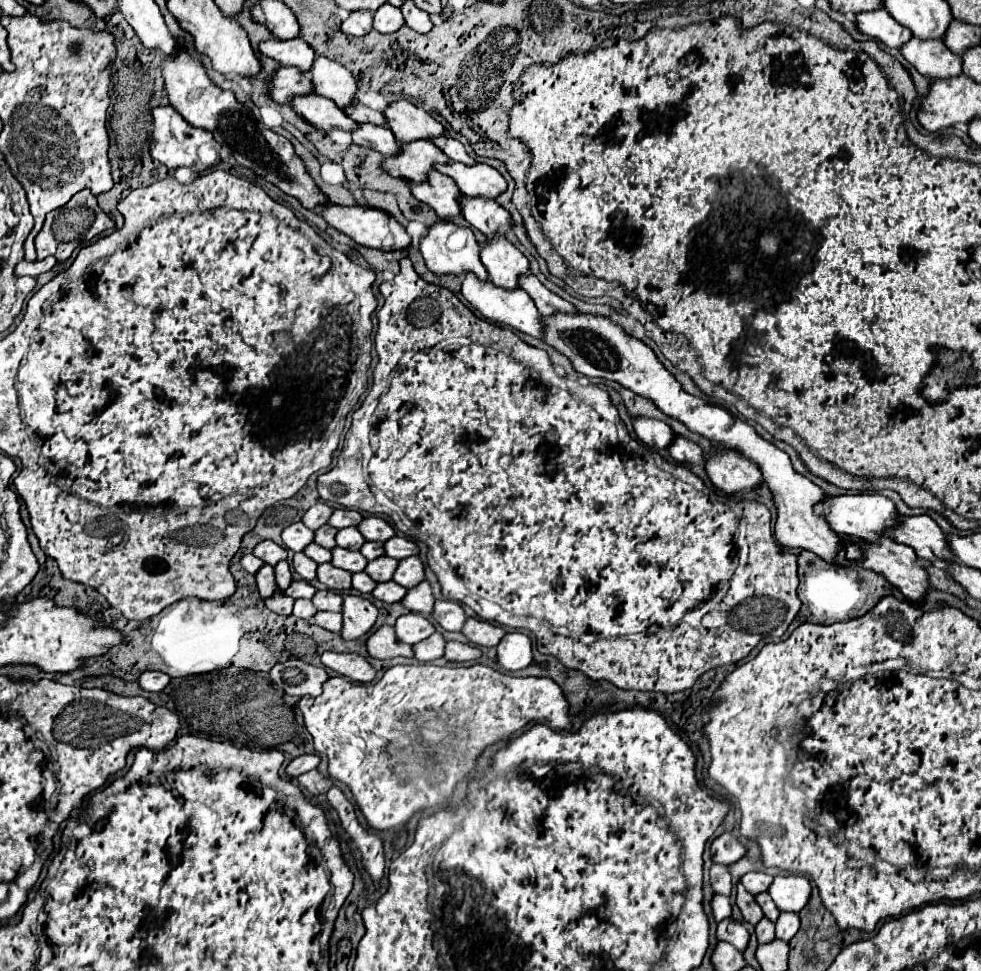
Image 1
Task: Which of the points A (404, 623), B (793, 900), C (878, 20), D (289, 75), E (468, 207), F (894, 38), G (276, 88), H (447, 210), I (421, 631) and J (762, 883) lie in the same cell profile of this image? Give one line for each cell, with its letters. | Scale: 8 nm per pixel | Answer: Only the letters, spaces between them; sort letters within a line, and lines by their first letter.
A I
B
C F
D G
E
H
J

